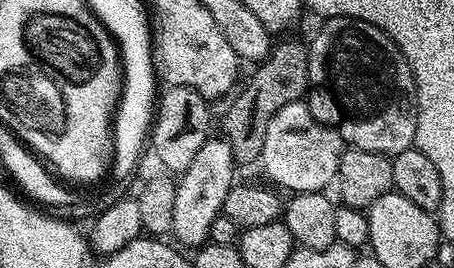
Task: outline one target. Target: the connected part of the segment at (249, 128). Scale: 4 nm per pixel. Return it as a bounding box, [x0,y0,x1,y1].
[222,41,310,166]

